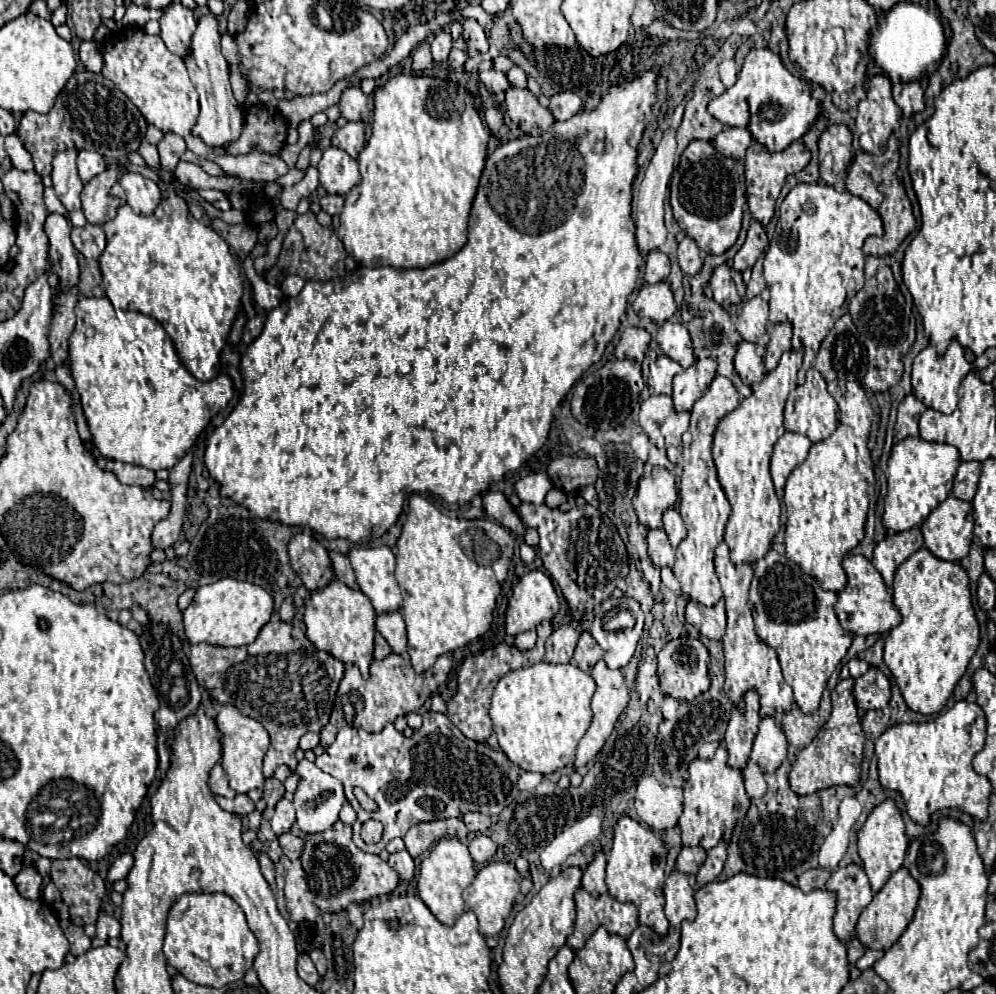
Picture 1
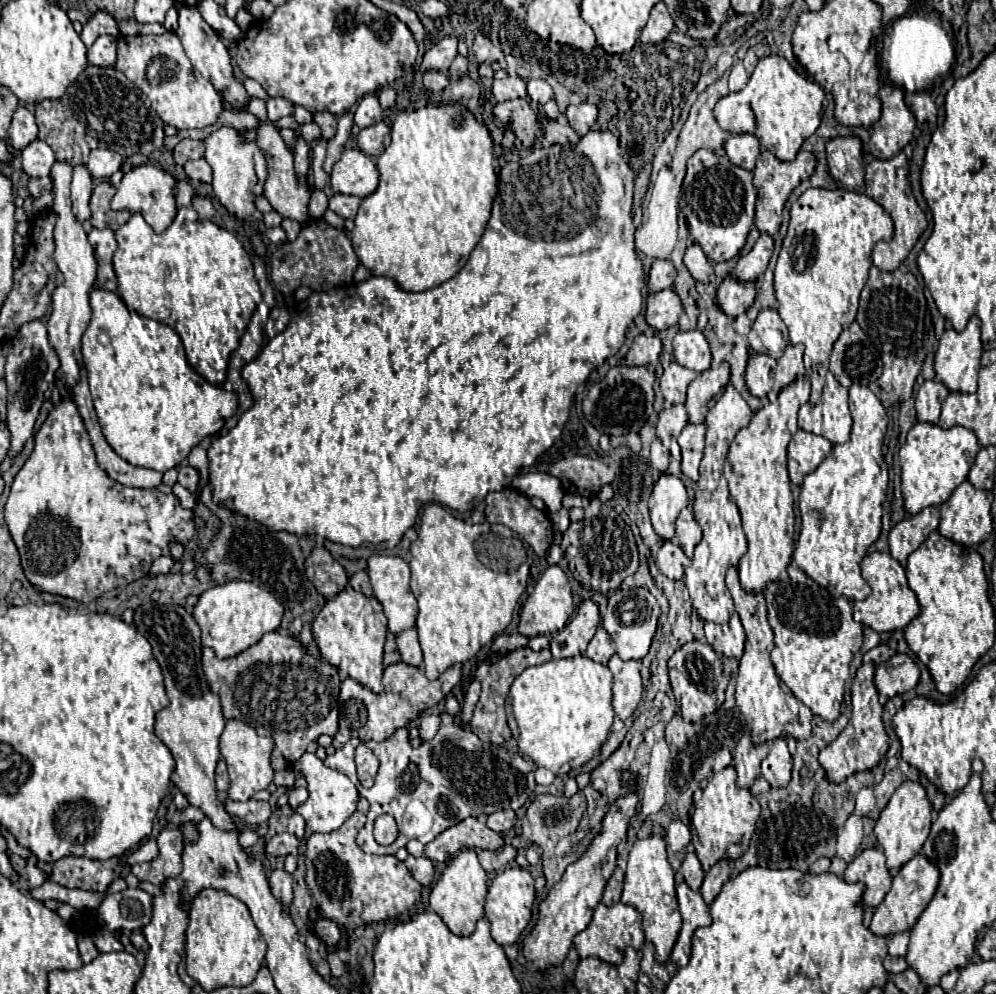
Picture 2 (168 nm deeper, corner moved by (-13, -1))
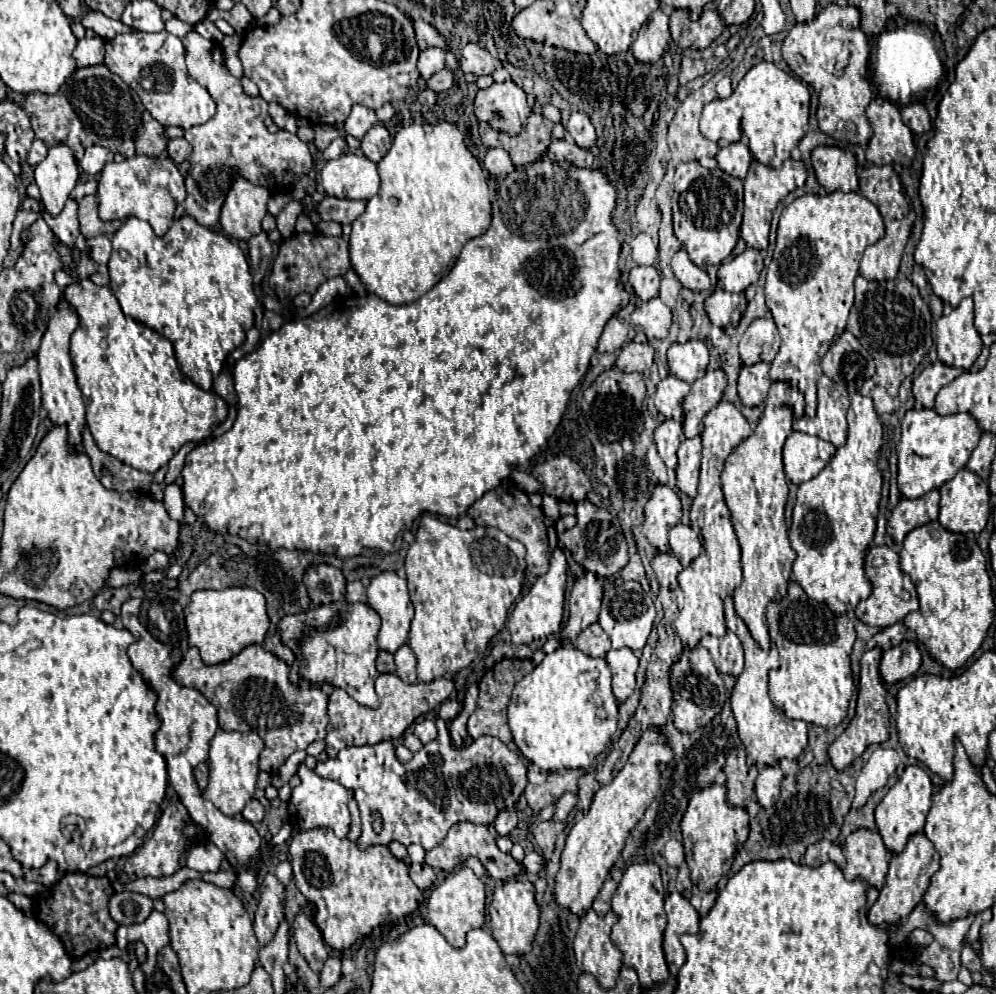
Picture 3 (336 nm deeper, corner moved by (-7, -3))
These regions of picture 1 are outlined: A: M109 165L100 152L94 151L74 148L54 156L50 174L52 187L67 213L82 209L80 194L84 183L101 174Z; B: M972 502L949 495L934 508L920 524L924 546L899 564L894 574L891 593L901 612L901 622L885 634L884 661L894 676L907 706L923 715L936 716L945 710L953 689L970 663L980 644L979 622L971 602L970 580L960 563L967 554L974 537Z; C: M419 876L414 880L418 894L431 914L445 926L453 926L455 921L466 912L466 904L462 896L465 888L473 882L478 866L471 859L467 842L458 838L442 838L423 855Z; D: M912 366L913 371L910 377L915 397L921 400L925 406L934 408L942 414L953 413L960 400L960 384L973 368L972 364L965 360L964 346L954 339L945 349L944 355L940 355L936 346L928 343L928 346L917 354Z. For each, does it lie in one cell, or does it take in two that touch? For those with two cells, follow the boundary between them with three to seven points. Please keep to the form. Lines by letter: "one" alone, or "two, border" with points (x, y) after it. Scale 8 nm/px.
A: two, border (78, 151), (75, 165), (78, 176), (84, 182)
B: two, border (924, 544), (940, 559), (959, 562)
C: one
D: one

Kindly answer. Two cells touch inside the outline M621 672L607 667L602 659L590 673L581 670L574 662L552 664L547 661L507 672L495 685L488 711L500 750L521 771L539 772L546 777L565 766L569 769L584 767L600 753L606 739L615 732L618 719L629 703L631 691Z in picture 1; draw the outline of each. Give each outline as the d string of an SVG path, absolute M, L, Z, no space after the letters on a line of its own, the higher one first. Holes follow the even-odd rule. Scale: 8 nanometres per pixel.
M602 659L590 671L590 676L594 678L596 683L596 690L591 701L593 718L591 727L577 746L573 769L584 767L589 761L592 761L596 757L596 754L600 753L602 746L606 743L606 739L617 728L618 719L620 719L620 715L622 715L625 707L628 705L631 693L621 672L622 670L620 669L607 667L607 663Z
M541 661L527 668L507 672L495 685L488 711L500 750L506 754L512 764L519 766L521 771L539 772L551 777L552 775L549 775L551 772L557 772L565 766L569 766L569 769L573 768L577 746L591 727L593 718L591 701L595 690L594 678L574 662L552 664Z

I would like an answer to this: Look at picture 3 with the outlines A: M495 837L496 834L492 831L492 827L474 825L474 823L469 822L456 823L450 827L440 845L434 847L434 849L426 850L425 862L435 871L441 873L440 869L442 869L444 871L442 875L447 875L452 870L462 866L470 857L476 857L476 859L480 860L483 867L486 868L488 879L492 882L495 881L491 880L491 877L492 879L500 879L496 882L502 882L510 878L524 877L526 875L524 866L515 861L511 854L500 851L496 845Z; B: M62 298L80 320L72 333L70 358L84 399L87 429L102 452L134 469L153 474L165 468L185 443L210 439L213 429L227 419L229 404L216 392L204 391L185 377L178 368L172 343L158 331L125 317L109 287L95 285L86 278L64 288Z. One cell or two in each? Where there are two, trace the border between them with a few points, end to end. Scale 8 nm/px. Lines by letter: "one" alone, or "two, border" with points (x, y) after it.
A: one
B: one

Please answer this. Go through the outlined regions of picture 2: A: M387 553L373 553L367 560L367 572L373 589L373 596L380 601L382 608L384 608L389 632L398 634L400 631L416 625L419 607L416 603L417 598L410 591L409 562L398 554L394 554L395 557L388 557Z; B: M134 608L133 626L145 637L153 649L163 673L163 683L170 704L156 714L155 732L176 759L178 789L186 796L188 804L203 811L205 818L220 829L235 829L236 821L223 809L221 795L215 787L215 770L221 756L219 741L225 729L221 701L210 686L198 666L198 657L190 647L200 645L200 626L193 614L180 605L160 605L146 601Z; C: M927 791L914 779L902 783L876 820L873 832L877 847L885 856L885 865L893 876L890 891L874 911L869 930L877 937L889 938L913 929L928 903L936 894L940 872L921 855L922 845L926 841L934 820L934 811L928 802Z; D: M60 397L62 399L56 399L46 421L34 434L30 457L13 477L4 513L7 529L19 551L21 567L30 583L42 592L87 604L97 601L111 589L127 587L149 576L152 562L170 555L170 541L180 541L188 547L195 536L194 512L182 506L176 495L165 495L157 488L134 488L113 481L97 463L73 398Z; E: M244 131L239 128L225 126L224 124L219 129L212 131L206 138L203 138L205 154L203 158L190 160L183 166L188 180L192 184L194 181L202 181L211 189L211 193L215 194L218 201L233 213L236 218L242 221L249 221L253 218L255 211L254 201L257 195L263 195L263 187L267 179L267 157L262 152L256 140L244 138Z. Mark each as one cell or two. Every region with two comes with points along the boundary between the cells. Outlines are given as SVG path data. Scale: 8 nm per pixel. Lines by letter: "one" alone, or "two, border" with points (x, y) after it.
A: one
B: one
C: two, border (920, 854), (918, 853), (910, 858), (894, 876)
D: one
E: two, border (204, 157), (212, 172), (210, 185)

